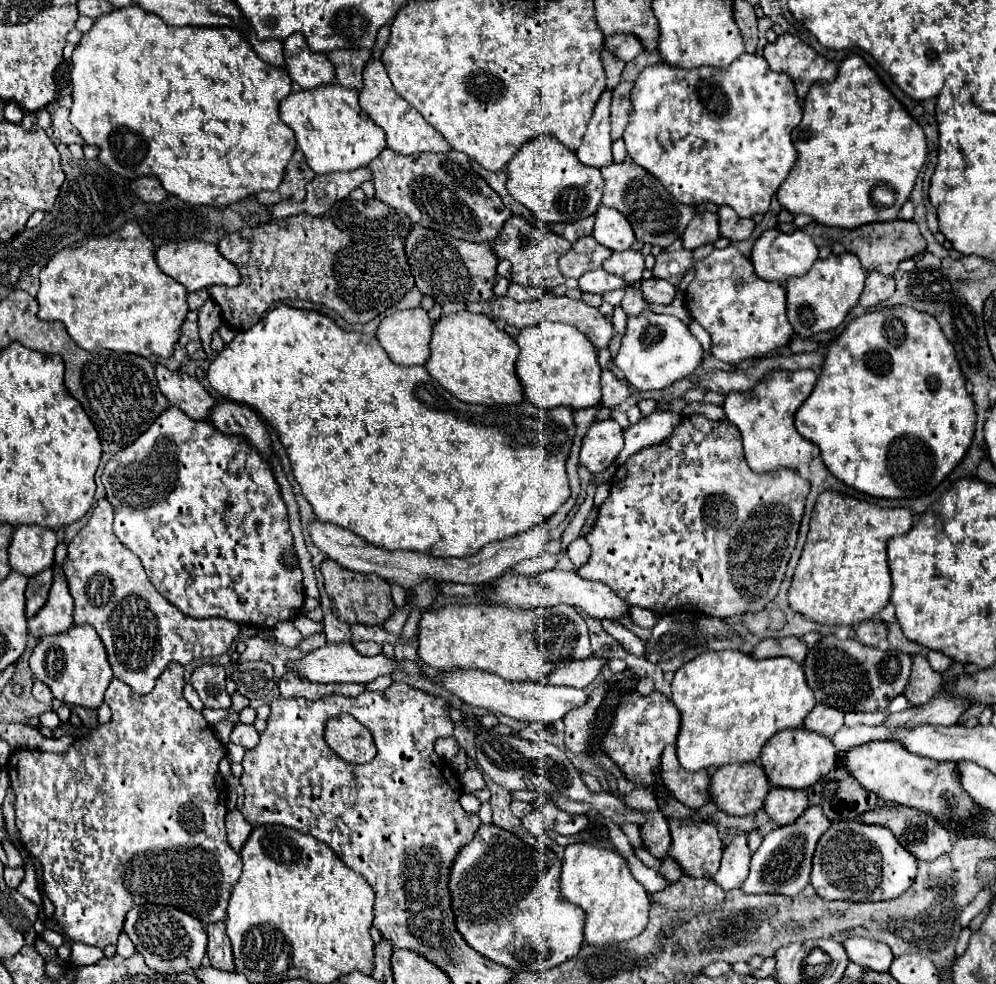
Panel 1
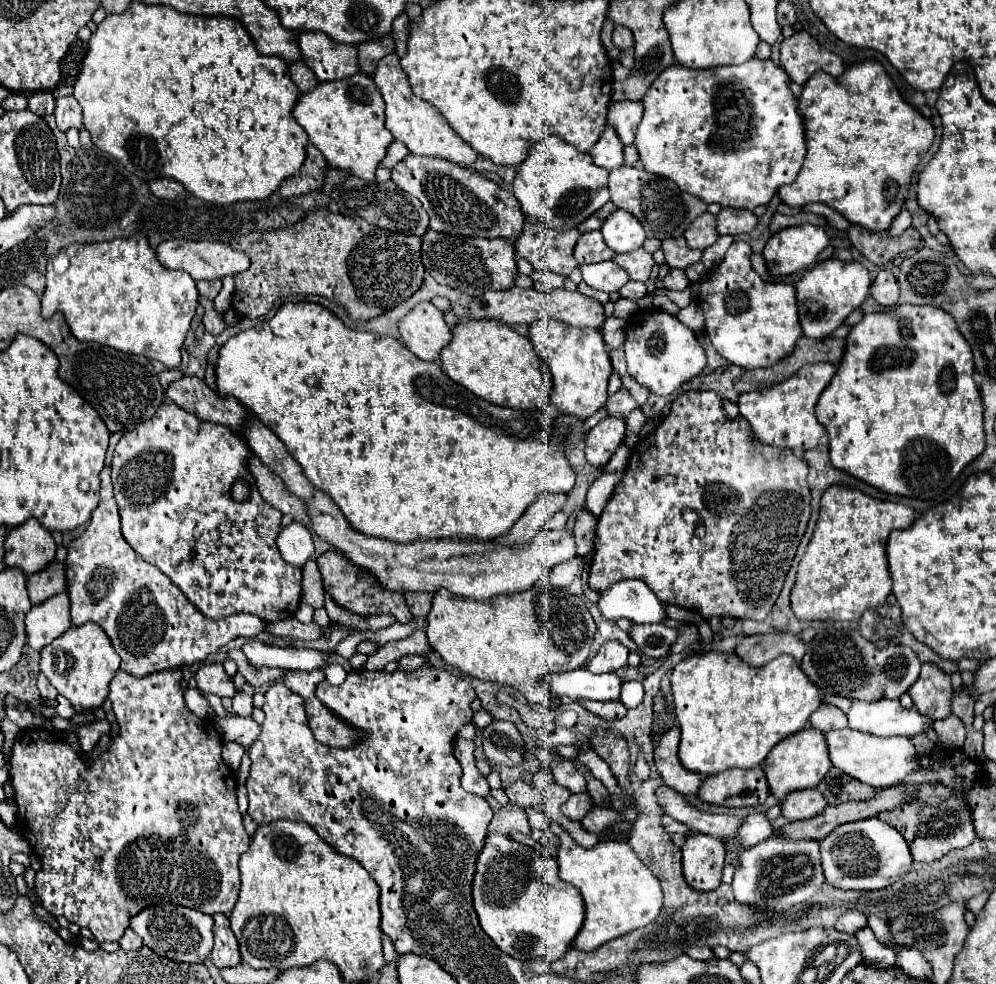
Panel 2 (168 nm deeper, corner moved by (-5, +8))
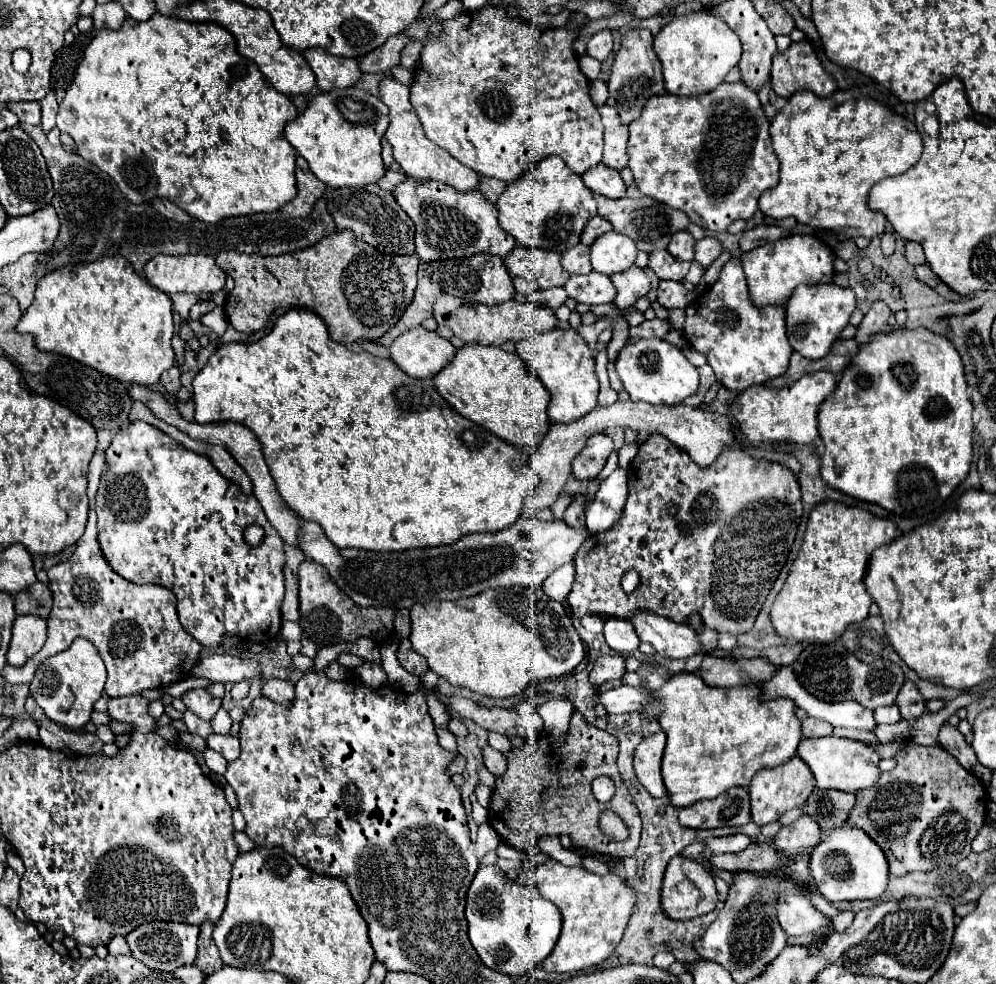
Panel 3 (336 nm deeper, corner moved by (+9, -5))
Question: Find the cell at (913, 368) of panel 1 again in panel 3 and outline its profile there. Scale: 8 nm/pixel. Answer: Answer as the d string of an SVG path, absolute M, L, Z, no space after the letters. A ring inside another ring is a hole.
M922 327L876 335L852 357L836 391L822 403L818 427L824 441L822 479L832 489L880 505L900 517L936 519L972 465L974 425L960 355L946 337Z

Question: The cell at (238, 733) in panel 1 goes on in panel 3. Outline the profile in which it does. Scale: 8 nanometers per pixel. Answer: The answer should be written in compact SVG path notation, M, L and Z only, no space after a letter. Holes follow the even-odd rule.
M212 733L212 735L206 739L206 743L208 743L210 749L218 751L220 755L224 755L226 761L234 761L234 759L238 759L238 755L240 755L240 741L238 741L238 737Z

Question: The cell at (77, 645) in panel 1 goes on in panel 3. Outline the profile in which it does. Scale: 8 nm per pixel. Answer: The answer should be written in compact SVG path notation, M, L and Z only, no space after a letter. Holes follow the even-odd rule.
M76 639L66 651L40 663L30 683L30 695L46 713L46 717L66 729L76 731L90 721L90 713L104 691L104 683L106 667L102 657L96 653L96 647L88 639Z

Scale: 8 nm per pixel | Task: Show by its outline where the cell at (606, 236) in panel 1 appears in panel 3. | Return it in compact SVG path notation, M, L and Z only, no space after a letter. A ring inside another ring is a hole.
M616 231L600 235L592 245L592 267L604 275L614 275L626 271L634 265L638 255L636 243Z

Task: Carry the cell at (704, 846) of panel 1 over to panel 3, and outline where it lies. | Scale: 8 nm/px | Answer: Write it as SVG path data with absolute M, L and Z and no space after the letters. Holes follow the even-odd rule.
M674 857L670 859L664 881L662 881L662 891L660 891L660 905L666 917L676 919L676 921L686 921L694 919L700 915L710 913L718 905L718 895L714 889L714 877L706 871L706 867L694 859L688 857Z

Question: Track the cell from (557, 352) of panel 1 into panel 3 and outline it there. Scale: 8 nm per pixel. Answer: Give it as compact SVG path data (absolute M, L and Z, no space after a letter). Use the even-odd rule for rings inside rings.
M552 329L550 333L540 333L530 339L522 339L516 343L516 353L524 359L526 367L542 379L546 389L550 391L548 417L552 423L572 423L590 413L598 403L598 377L594 371L594 355L584 343L584 339L574 329Z

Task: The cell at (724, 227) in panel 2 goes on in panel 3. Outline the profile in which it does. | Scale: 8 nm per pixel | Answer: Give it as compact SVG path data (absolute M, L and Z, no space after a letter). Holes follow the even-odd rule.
M704 237L702 241L696 243L694 247L694 261L702 267L702 269L708 269L712 265L712 261L722 253L722 245L718 239L712 239L712 237Z

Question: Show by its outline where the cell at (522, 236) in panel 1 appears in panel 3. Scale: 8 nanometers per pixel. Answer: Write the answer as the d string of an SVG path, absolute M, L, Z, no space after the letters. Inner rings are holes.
M518 245L508 257L504 257L504 265L512 277L524 277L540 289L562 287L570 277L570 273L564 273L560 265L560 253L546 249Z

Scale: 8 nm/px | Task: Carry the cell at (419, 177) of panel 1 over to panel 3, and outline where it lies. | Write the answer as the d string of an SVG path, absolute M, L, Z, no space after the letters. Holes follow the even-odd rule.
M406 179L394 189L394 197L416 225L416 253L424 263L462 259L476 253L506 257L516 247L516 239L498 225L498 209L480 191L458 193L438 181Z

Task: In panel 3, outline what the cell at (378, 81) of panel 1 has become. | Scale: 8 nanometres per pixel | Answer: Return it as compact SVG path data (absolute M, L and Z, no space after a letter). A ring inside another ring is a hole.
M384 77L380 81L380 99L390 109L390 127L386 131L386 139L394 147L396 163L402 167L402 171L408 177L422 179L422 181L430 181L430 179L442 181L442 183L454 187L460 193L468 193L468 191L478 189L480 175L476 175L470 167L466 167L460 161L456 161L452 155L448 155L448 151L444 151L442 147L438 147L436 143L432 143L426 137L426 133L424 133L424 129L420 125L420 119L418 119L416 111L412 109L412 103L410 103L410 87L398 83L396 79Z

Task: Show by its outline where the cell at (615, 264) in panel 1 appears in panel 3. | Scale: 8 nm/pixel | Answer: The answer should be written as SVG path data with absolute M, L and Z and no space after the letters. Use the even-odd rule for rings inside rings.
M636 265L630 267L624 273L616 273L610 277L614 287L618 289L618 295L614 299L614 305L618 309L628 309L636 303L636 299L646 297L648 291L652 289L650 279L646 277L646 273L642 269L638 269Z

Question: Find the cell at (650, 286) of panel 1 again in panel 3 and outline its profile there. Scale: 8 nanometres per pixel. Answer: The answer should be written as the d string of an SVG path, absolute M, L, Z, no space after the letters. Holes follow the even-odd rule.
M660 281L658 303L666 309L682 309L688 305L688 289L680 281Z

